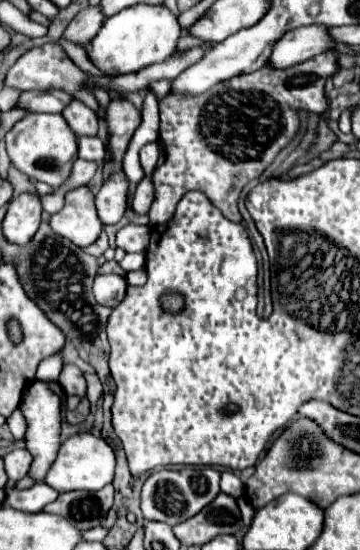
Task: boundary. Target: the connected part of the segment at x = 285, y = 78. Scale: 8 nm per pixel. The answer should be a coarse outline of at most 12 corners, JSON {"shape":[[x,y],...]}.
{"shape":[[336,49],[160,101],[149,226],[238,197],[326,111]]}

